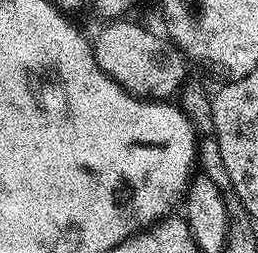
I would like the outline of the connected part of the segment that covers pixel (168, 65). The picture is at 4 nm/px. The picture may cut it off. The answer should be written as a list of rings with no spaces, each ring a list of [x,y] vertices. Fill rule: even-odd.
[[[127,21],[104,22],[99,36],[94,36],[93,46],[97,63],[132,95],[138,95],[141,99],[170,100],[171,94],[175,90],[176,94],[188,82],[187,56],[180,47],[171,42],[170,38],[162,34],[154,35],[135,23],[123,22]]]

